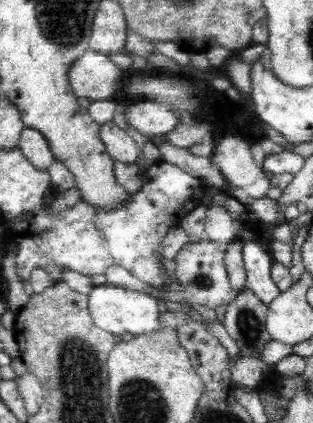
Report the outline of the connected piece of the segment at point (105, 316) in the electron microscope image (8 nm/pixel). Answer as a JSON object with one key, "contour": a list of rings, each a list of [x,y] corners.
{"contour":[[[108,284],[93,285],[88,297],[88,308],[92,322],[102,330],[115,334],[142,334],[153,332],[154,329],[163,328],[160,323],[161,312],[156,297],[143,292],[132,291],[122,287]]]}

